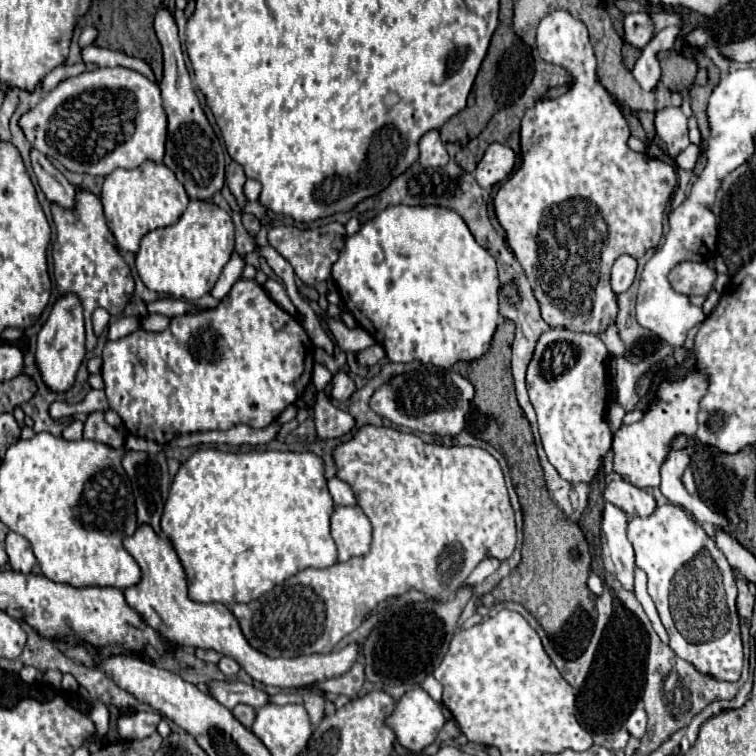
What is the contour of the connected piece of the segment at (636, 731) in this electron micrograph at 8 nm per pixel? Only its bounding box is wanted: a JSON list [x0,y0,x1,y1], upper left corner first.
[625,708,647,738]

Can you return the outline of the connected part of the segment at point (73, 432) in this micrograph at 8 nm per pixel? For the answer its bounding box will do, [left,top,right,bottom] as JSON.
[63,420,83,440]

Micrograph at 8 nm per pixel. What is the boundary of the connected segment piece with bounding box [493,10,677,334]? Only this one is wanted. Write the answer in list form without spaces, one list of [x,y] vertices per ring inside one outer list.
[[[556,10],[553,14],[545,16],[541,22],[539,22],[539,28],[537,28],[537,50],[541,54],[541,58],[545,62],[551,62],[551,64],[557,64],[561,68],[565,68],[565,72],[573,78],[571,80],[571,88],[569,92],[565,92],[563,96],[555,98],[555,100],[543,100],[543,102],[537,102],[533,108],[529,108],[521,120],[521,156],[523,156],[523,162],[521,162],[521,168],[505,182],[501,184],[501,188],[497,190],[495,194],[495,200],[493,200],[493,208],[495,208],[495,216],[499,220],[499,224],[503,226],[505,234],[507,234],[507,244],[509,248],[513,250],[515,258],[519,260],[527,280],[531,282],[533,286],[533,292],[535,292],[535,298],[541,306],[541,316],[543,320],[555,328],[555,326],[567,326],[569,330],[577,330],[577,332],[591,332],[591,334],[601,334],[607,326],[613,324],[615,316],[617,316],[617,304],[615,304],[615,294],[609,286],[609,272],[611,272],[611,266],[613,262],[621,256],[621,254],[629,254],[638,259],[642,257],[645,252],[653,247],[659,245],[663,237],[663,216],[665,216],[665,208],[667,208],[667,202],[675,190],[675,184],[677,184],[677,174],[675,174],[675,168],[657,160],[657,158],[649,158],[649,156],[641,156],[637,152],[633,152],[629,146],[627,146],[627,140],[629,140],[629,126],[627,126],[627,120],[623,118],[621,114],[621,108],[619,104],[615,102],[615,98],[605,90],[605,86],[599,82],[597,78],[597,64],[595,64],[595,54],[593,54],[593,46],[589,42],[589,36],[587,36],[587,28],[585,24],[581,24],[579,20],[575,20],[571,14],[567,14],[567,11]]]

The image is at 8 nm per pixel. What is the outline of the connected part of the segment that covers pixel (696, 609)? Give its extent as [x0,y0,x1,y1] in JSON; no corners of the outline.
[629,504,743,680]

